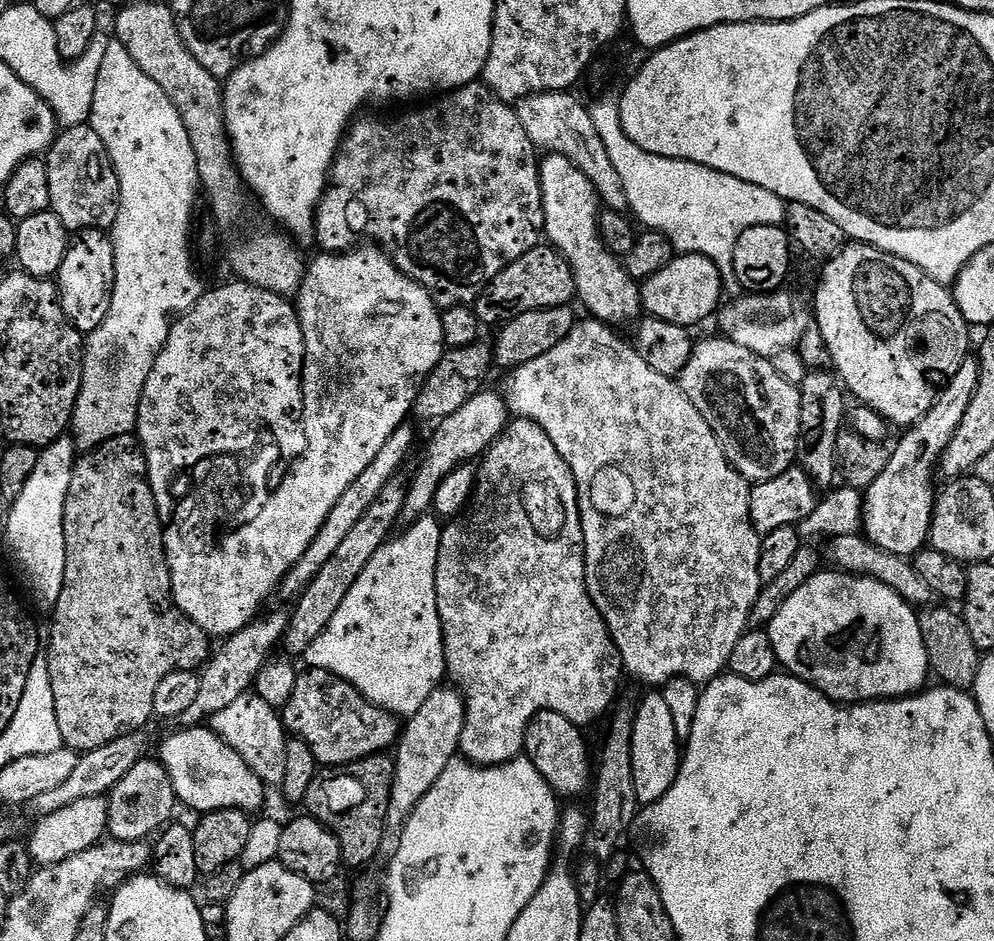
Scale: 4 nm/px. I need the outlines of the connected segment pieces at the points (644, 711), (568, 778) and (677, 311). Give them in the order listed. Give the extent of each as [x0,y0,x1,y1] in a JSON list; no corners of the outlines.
[[634,690,682,806],[524,712,594,797],[642,255,720,326]]

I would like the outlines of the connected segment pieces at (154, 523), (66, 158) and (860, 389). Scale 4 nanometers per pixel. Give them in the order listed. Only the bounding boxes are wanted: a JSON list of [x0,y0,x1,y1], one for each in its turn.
[[46,435,214,754],[50,123,120,234],[816,243,970,426]]

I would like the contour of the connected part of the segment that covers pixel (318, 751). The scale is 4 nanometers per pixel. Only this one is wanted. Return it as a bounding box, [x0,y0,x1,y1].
[282,668,402,766]

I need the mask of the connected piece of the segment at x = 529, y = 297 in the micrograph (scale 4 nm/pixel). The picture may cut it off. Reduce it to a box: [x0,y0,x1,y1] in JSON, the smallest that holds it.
[474,246,576,314]

